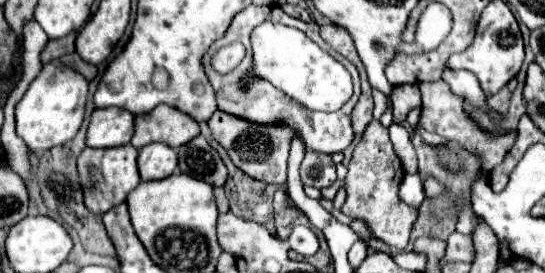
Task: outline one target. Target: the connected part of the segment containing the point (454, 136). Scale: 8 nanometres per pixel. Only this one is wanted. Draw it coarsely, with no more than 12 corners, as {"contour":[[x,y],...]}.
{"contour":[[444,80],[422,82],[428,132],[480,158],[488,176],[516,142],[480,128]]}

